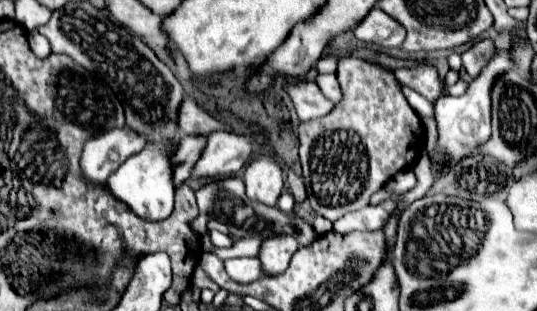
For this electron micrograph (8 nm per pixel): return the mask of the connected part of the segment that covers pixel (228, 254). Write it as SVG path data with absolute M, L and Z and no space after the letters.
M244 238L244 240L238 240L232 248L214 250L214 254L220 256L222 260L226 260L226 258L240 258L240 256L254 258L254 256L258 256L260 244L262 244L262 238Z

